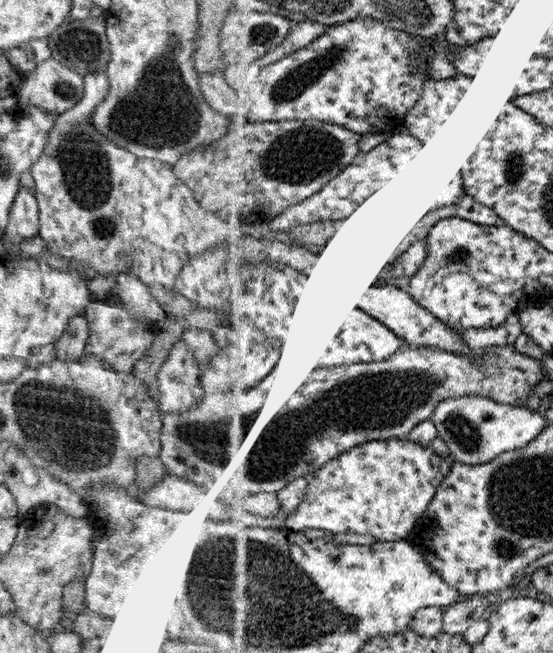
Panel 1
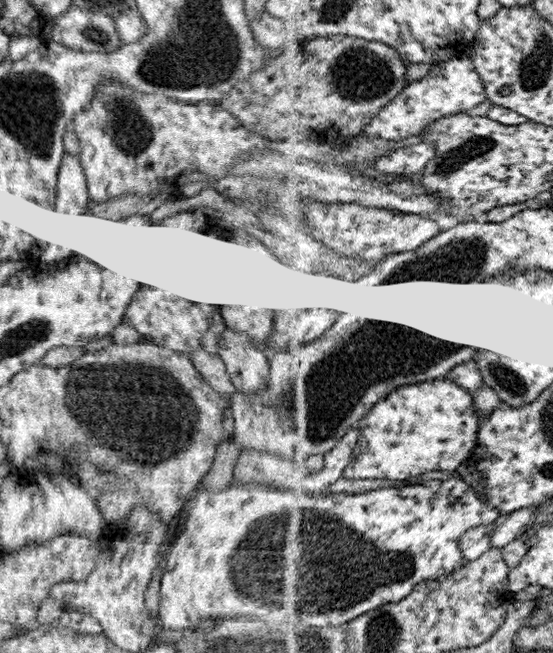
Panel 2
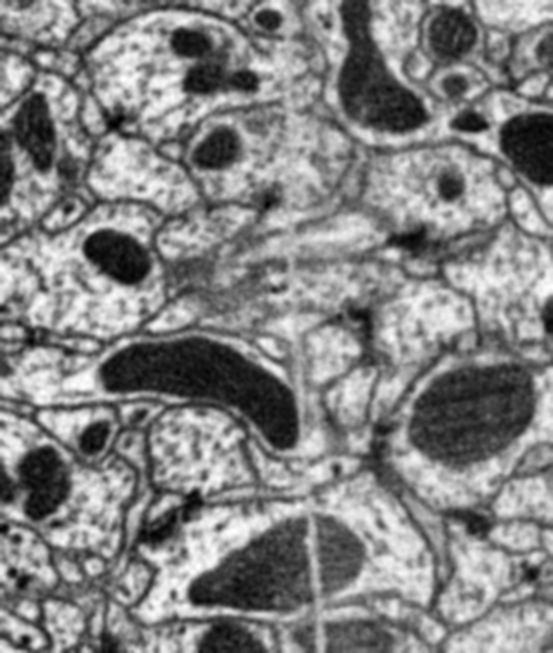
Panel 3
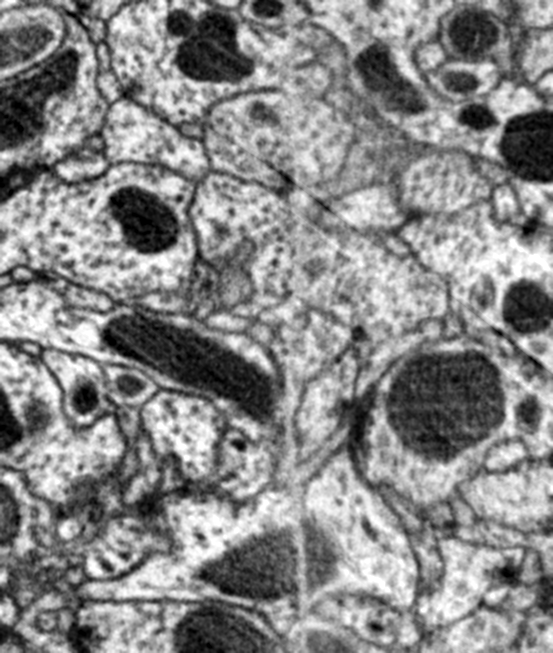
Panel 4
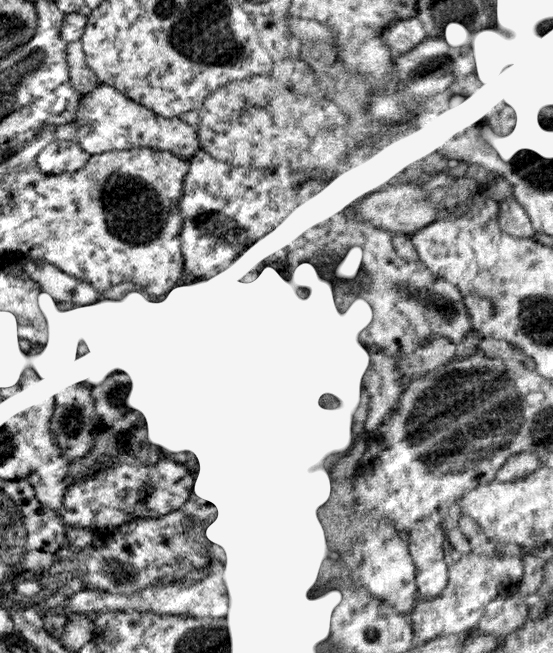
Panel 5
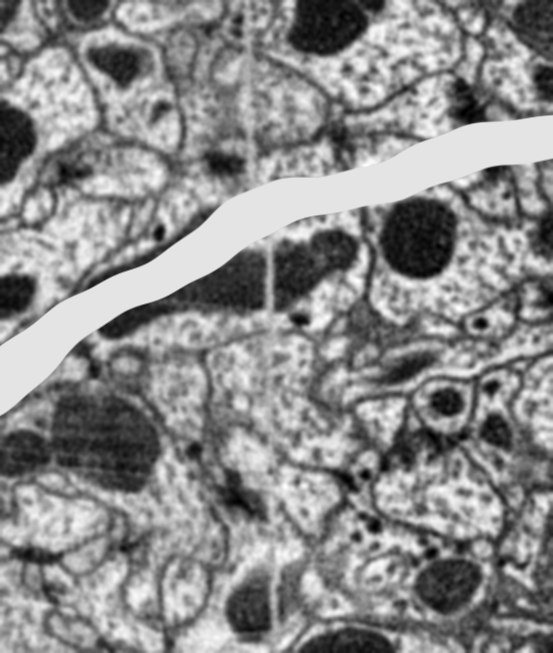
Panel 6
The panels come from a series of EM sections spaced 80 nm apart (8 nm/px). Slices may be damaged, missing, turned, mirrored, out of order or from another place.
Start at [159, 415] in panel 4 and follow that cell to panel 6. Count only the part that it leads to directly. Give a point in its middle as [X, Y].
[382, 420]

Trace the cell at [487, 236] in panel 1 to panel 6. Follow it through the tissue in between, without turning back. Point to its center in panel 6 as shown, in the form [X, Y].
[437, 256]

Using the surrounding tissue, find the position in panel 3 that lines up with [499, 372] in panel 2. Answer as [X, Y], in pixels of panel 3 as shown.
[103, 416]

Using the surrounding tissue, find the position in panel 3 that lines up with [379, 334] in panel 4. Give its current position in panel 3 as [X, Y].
[398, 357]

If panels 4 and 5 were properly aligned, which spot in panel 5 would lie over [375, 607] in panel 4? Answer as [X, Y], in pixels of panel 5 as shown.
[372, 613]

